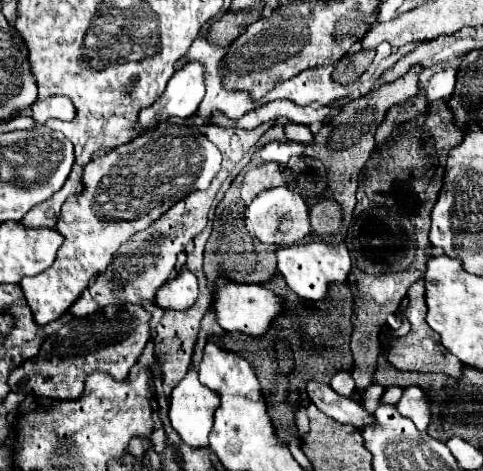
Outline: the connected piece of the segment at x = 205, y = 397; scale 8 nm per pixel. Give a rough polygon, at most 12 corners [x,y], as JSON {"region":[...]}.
{"region":[[197,368],[173,388],[169,424],[189,446],[209,446],[219,398]]}

